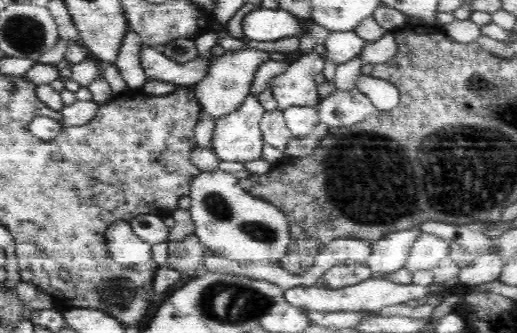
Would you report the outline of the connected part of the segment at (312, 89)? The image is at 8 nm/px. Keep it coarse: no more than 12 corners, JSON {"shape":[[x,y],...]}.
{"shape":[[302,55],[270,82],[275,106],[317,106],[325,59]]}

